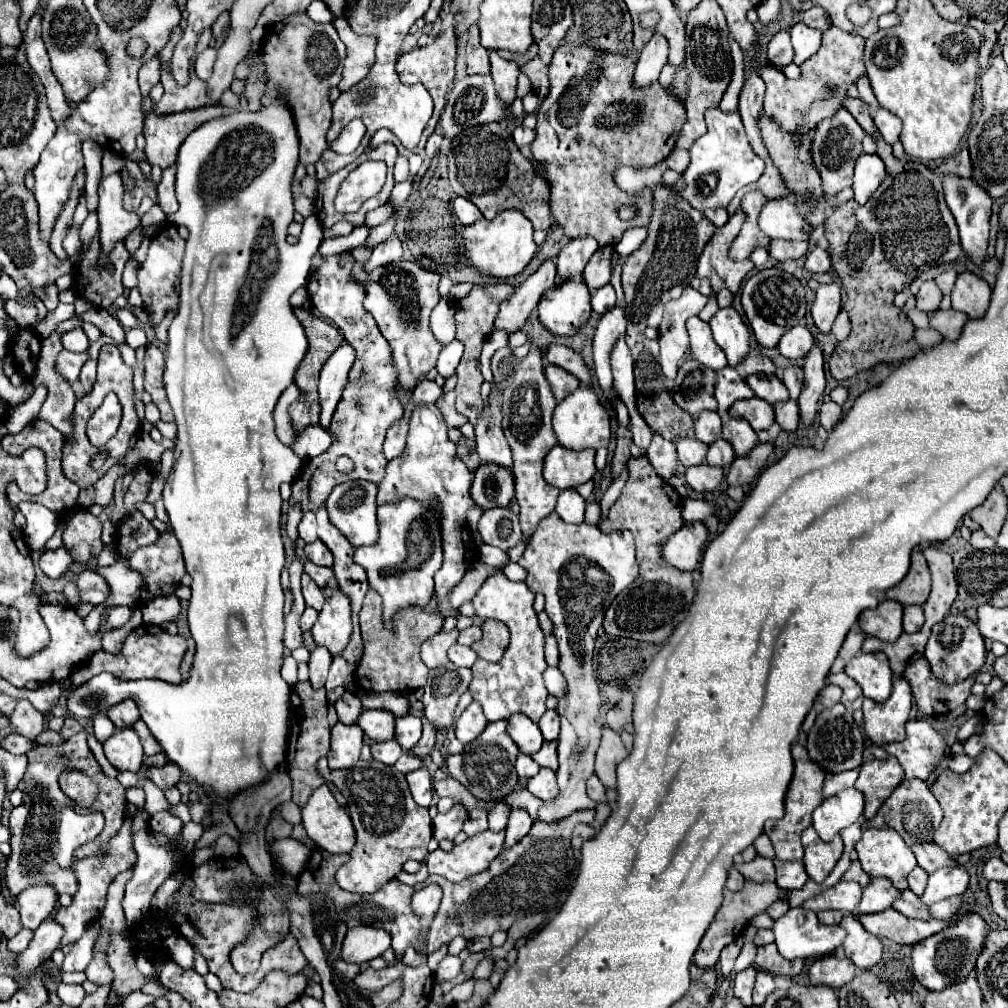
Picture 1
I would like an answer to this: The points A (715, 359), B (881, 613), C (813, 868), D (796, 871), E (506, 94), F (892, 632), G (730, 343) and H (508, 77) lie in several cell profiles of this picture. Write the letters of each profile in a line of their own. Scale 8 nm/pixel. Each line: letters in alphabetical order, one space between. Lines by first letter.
A
B F
C
D
E H
G

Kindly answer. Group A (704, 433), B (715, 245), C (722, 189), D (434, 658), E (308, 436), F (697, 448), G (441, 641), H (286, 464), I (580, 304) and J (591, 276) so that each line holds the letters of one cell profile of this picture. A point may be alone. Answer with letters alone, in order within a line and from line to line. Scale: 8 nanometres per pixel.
A
B
C
D G
E
F
H
I
J

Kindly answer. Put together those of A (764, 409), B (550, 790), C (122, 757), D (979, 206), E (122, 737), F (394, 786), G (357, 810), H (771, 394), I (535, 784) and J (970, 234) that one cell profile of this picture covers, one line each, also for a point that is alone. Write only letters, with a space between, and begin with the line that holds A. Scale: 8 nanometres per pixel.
A
B I
C E
D J
F G
H

